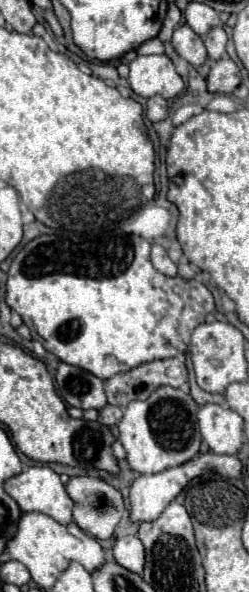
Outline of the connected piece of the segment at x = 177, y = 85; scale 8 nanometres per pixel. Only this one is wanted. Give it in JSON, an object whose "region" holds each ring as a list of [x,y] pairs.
{"region":[[[161,54],[161,56],[137,56],[131,64],[129,84],[135,94],[143,98],[151,96],[163,96],[163,98],[175,98],[183,92],[185,84],[181,76],[175,72],[173,62]]]}

